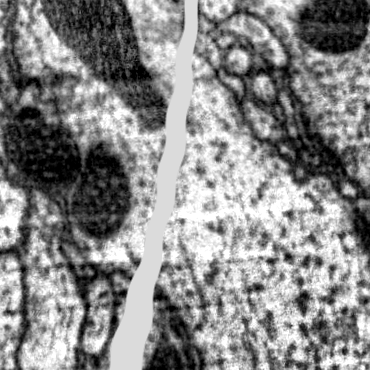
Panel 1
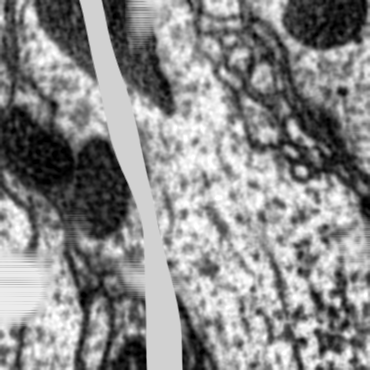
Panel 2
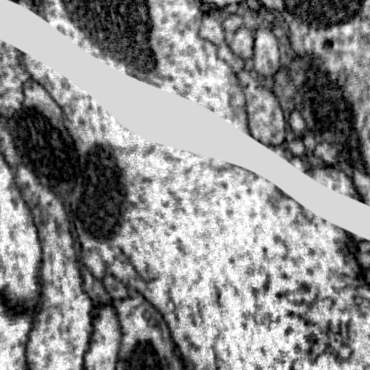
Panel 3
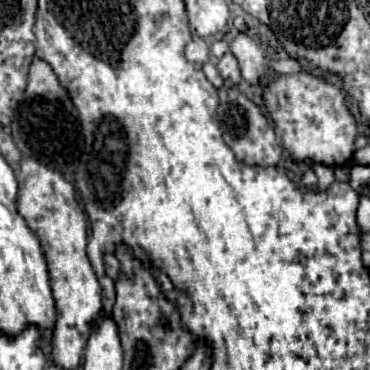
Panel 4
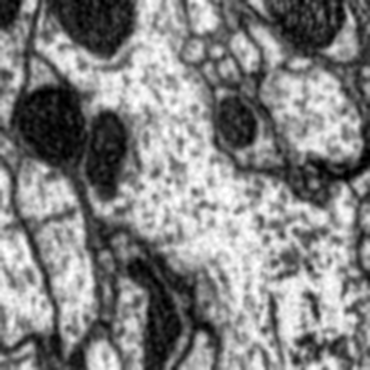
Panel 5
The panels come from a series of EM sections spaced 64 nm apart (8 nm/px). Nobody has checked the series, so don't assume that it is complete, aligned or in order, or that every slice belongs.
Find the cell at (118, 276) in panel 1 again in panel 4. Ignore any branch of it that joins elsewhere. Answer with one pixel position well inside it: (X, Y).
(110, 262)

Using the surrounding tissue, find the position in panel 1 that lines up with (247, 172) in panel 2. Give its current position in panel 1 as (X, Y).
(249, 176)

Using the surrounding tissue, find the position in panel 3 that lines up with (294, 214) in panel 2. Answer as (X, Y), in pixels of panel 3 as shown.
(274, 228)

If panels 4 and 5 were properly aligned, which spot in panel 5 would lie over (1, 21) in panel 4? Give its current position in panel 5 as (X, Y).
(1, 21)

